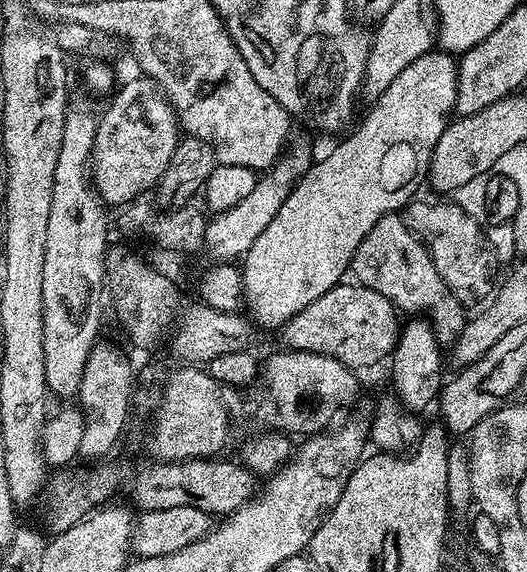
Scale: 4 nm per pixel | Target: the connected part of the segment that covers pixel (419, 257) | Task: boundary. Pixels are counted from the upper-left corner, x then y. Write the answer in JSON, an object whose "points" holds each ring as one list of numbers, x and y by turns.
{"points":[[399,213,382,217,377,227,373,227,373,231,369,231,365,239,361,239,361,247,357,247,350,272,353,277,355,273,354,280,358,284,385,295,385,299,395,304,396,310,404,314,411,313,407,315,426,315,440,346,454,346,455,340,467,326,468,310,441,279,427,246,407,226,406,220]]}

